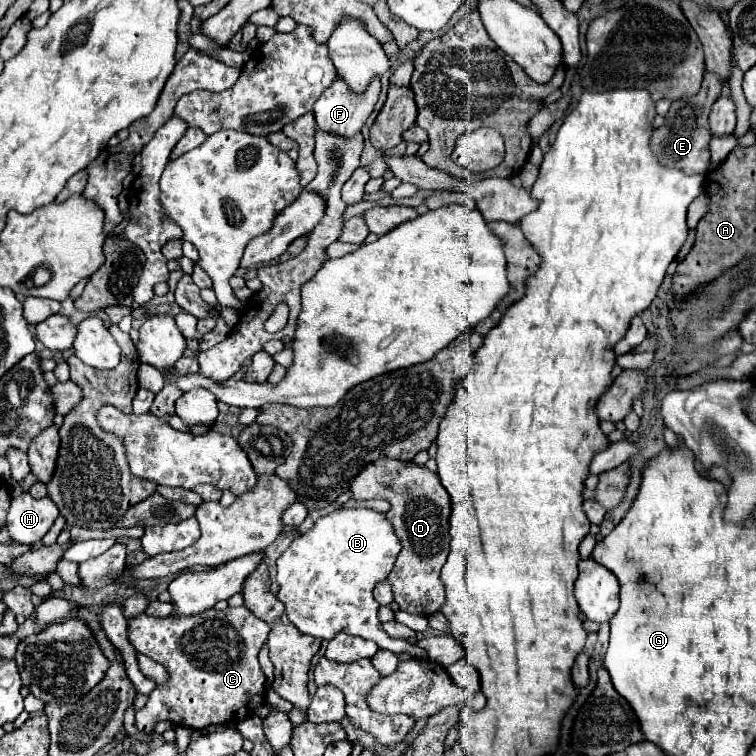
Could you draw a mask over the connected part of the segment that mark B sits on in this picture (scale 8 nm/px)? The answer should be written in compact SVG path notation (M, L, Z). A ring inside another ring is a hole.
M336 509L320 517L310 531L296 537L278 557L278 599L286 605L290 621L306 635L328 641L338 631L344 631L348 635L372 639L382 649L408 653L412 659L426 661L428 653L420 645L390 639L382 631L378 619L380 605L372 597L374 585L388 577L400 549L402 545L384 513L372 509Z

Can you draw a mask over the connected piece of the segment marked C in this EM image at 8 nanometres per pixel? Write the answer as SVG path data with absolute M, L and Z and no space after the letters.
M244 605L224 611L208 609L190 617L142 615L132 619L128 623L130 643L170 673L170 683L156 687L146 707L136 711L136 727L154 733L158 721L170 721L178 727L204 729L210 725L236 725L254 715L266 703L266 677L258 663L258 651L268 633L270 625Z

